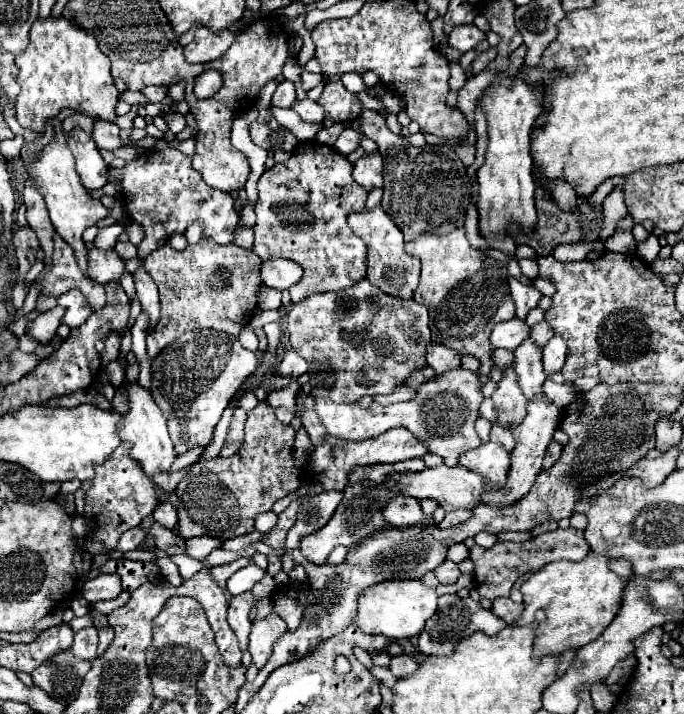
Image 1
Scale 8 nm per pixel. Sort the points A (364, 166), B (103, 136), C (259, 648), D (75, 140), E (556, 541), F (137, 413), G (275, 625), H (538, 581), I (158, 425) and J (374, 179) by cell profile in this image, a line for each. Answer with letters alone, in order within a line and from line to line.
A J
B
C G
D
E
F I
H

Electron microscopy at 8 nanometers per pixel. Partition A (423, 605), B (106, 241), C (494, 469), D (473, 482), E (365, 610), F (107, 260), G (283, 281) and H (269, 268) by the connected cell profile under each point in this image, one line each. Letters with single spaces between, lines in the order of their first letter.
A E
B
C
D
F
G H

